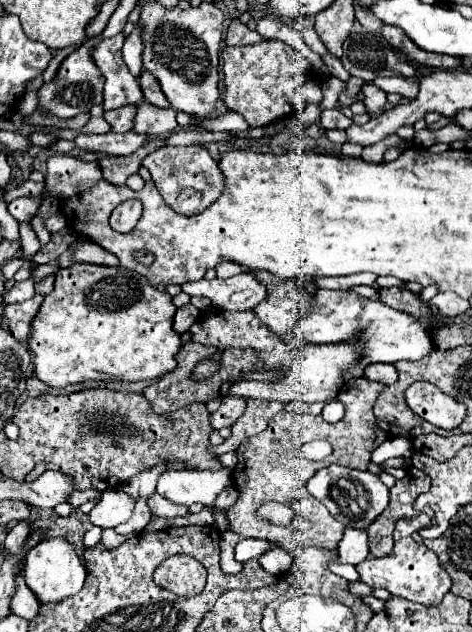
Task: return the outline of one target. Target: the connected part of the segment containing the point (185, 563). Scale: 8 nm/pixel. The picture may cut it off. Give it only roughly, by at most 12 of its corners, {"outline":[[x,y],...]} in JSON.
{"outline":[[171,556],[155,584],[175,596],[197,596],[207,572],[199,560]]}

